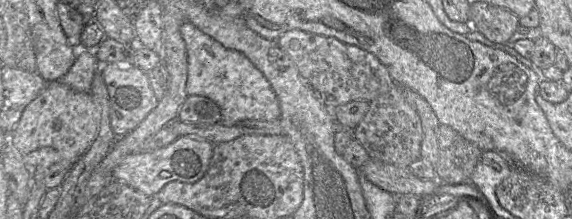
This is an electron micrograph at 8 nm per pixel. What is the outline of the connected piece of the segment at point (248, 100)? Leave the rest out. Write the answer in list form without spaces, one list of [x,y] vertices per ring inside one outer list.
[[[184,22],[180,27],[180,32],[187,51],[187,95],[202,95],[213,100],[221,109],[222,121],[220,123],[225,126],[233,126],[245,120],[273,121],[280,118],[280,106],[274,90],[263,73],[244,54],[225,48],[192,23]]]

